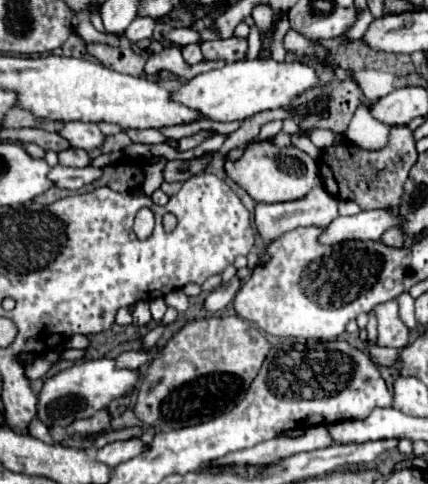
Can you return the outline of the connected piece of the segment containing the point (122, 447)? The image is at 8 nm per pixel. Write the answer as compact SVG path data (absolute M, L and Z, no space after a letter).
M134 436L134 438L128 438L128 440L116 440L116 442L108 442L104 448L100 448L96 460L98 462L104 462L108 466L116 466L120 462L126 462L142 452L150 450L150 444L142 442L140 436Z

